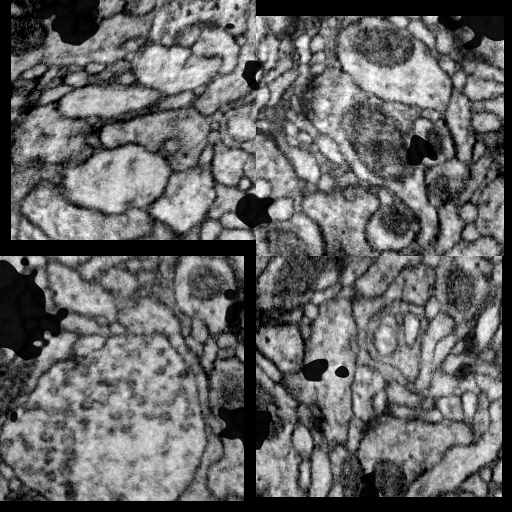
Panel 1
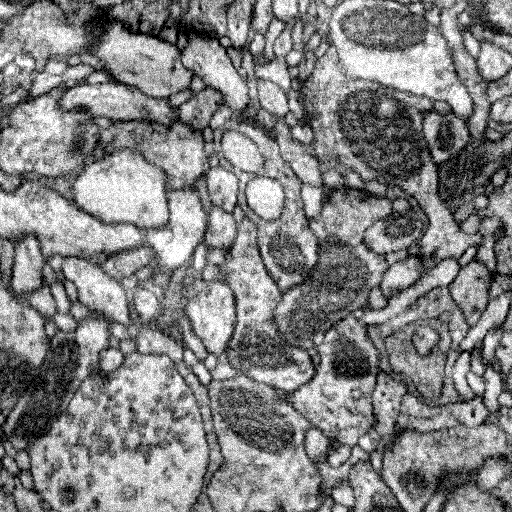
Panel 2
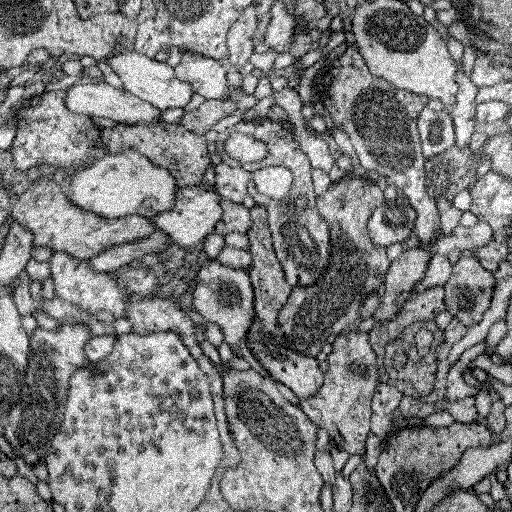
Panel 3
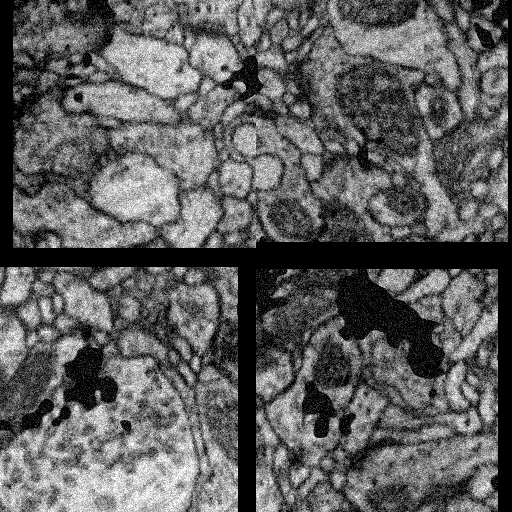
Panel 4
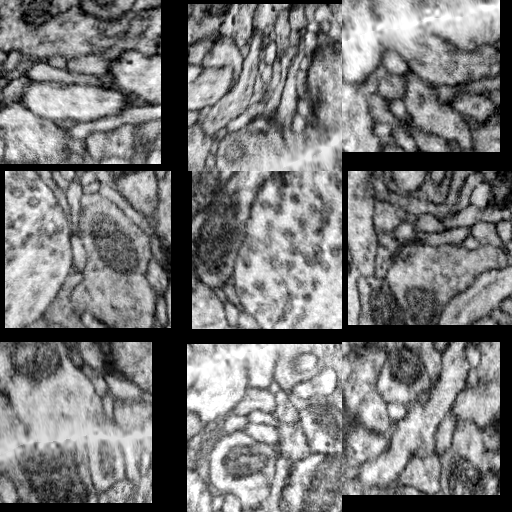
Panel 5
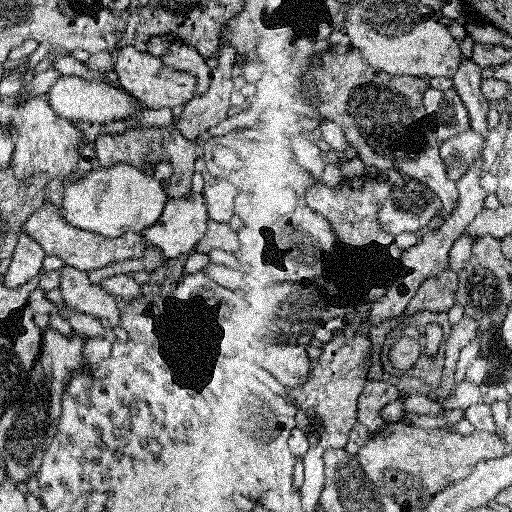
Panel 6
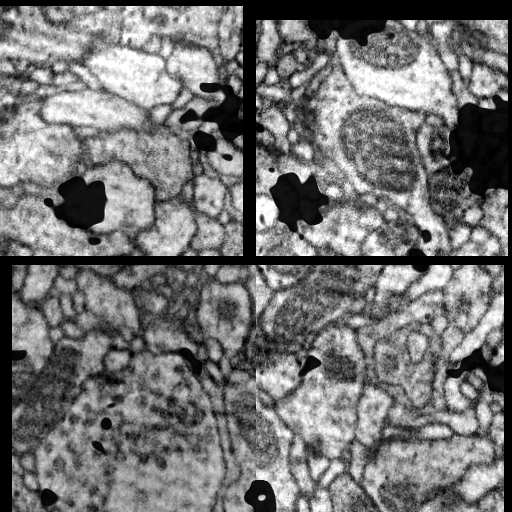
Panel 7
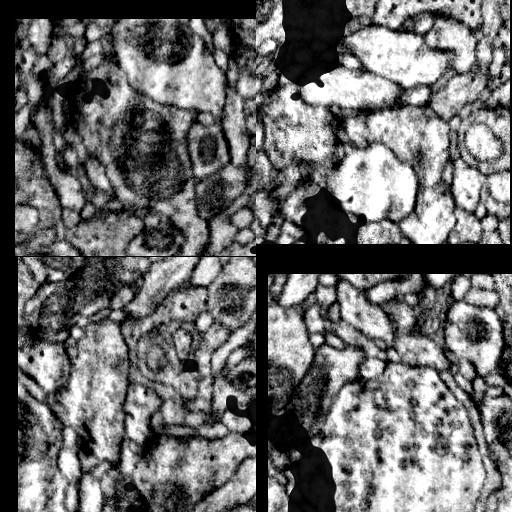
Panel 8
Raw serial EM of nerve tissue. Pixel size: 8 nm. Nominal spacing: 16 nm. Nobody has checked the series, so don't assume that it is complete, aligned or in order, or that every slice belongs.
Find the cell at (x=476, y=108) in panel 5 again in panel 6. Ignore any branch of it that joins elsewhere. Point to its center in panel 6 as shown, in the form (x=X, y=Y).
(x=125, y=287)

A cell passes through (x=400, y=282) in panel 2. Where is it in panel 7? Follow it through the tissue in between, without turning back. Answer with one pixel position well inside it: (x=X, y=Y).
(x=394, y=280)

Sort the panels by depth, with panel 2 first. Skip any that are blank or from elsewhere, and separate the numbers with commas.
2, 4, 7, 3, 8, 1, 6, 5

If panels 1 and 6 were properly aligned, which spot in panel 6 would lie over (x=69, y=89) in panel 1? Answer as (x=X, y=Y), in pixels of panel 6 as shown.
(x=59, y=76)

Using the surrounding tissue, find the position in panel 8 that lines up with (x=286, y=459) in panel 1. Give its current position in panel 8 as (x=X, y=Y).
(x=52, y=482)

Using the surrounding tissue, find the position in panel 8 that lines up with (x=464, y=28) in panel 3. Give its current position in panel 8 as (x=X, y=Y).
(x=228, y=36)

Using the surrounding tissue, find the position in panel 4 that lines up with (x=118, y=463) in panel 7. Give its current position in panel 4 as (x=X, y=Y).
(x=79, y=472)

